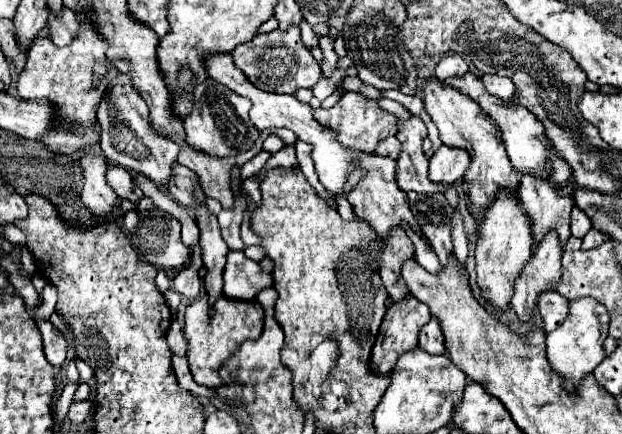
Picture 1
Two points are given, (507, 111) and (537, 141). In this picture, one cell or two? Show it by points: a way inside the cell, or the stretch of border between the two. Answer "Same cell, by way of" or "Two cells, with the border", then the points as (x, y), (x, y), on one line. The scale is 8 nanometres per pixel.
Same cell, by way of (515, 131)

